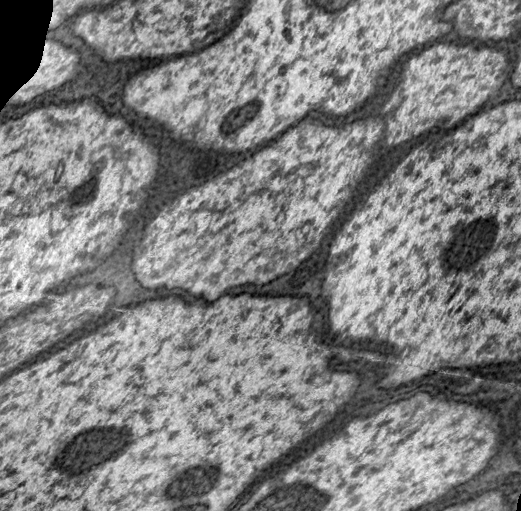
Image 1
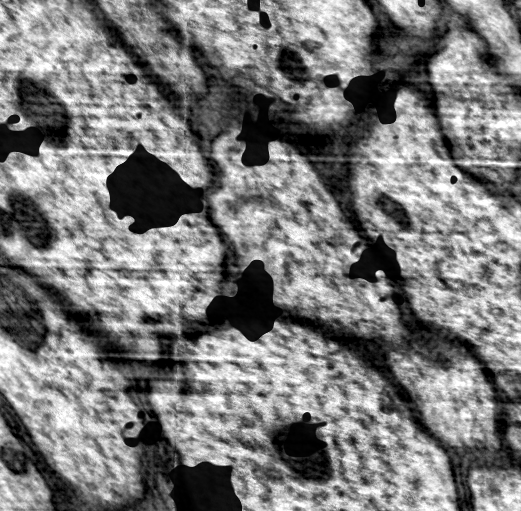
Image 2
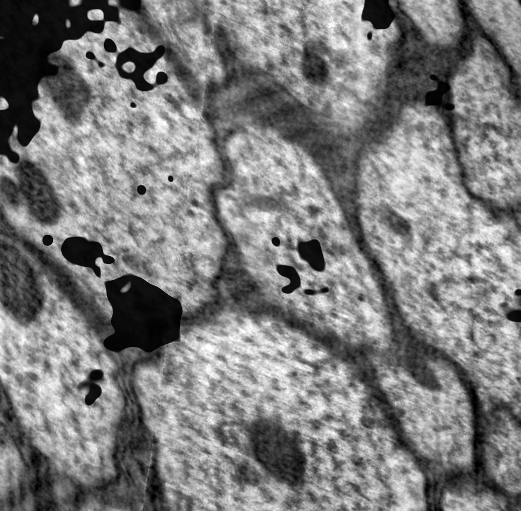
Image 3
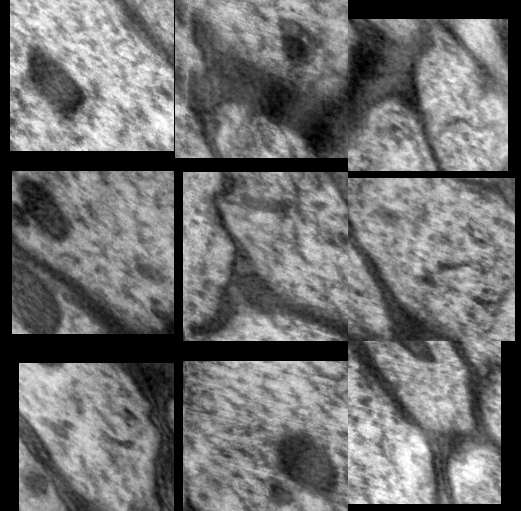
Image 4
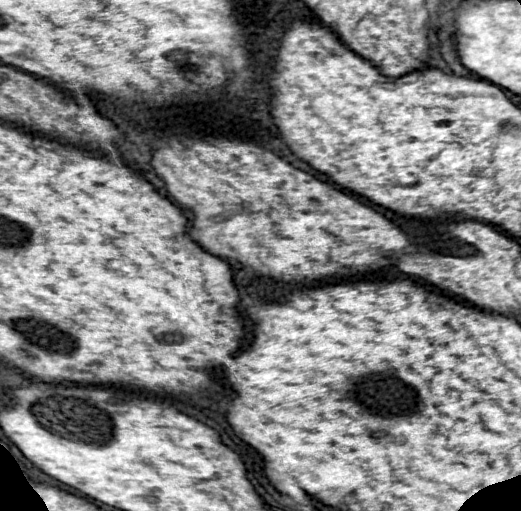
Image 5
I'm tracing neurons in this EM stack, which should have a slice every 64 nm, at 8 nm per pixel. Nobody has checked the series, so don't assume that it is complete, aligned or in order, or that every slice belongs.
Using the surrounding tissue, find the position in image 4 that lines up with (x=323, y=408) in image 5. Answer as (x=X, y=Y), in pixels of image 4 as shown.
(x=246, y=439)

